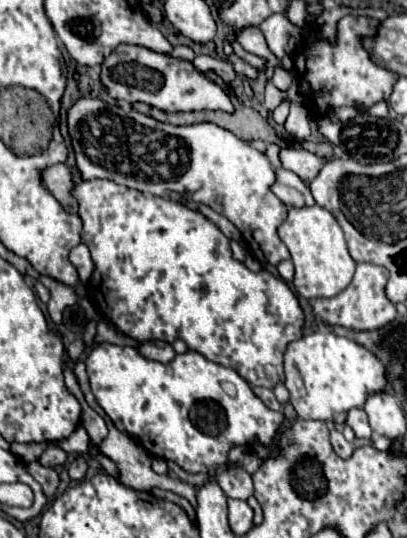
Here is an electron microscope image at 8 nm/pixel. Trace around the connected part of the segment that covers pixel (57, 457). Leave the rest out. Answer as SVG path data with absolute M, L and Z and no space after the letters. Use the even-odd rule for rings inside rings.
M47 448L47 450L41 454L41 458L39 458L39 462L41 462L43 466L51 466L51 468L61 466L65 460L67 460L67 454L65 454L61 448Z

